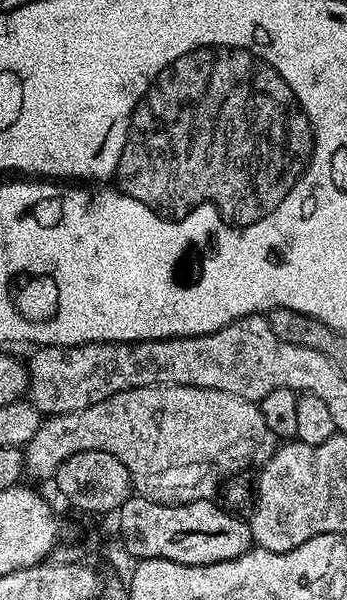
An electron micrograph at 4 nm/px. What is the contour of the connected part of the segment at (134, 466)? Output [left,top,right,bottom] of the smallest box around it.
[22,385,277,503]

